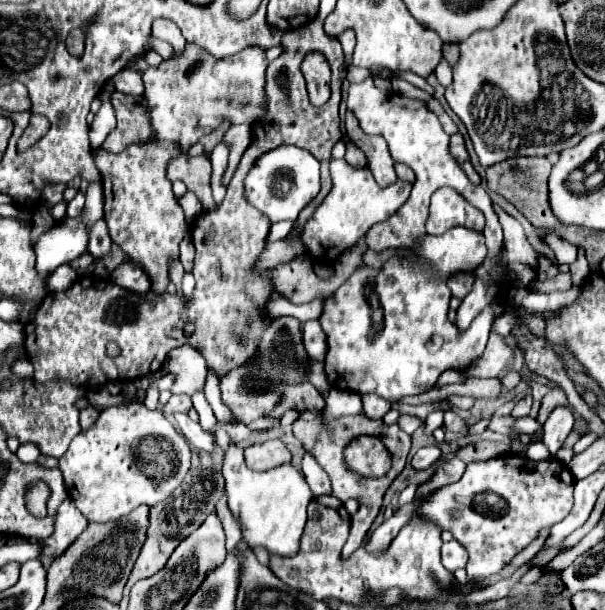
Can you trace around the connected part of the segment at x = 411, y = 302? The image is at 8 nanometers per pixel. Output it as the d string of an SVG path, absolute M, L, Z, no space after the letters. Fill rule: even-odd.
M389 259L381 271L365 265L359 267L325 301L319 319L329 343L325 373L331 387L355 391L359 395L377 393L397 403L403 397L429 391L441 371L471 363L487 345L493 317L509 311L509 305L503 303L483 311L467 331L459 331L447 319L449 297L451 293L439 277L429 277L405 259Z

